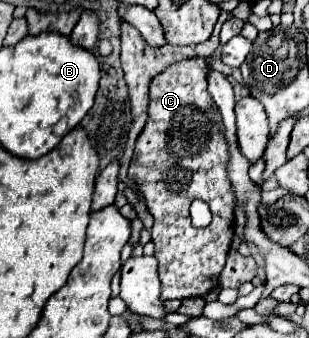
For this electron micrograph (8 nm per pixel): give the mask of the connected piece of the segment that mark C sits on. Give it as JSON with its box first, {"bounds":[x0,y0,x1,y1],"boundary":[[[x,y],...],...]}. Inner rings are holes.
{"bounds":[128,59,234,299],"boundary":[[[184,59],[170,65],[164,73],[156,75],[150,85],[150,107],[148,123],[140,133],[134,149],[134,159],[128,169],[128,177],[142,191],[148,211],[154,217],[152,241],[156,245],[154,257],[158,259],[158,275],[162,281],[162,299],[188,299],[204,297],[218,285],[220,271],[224,269],[226,255],[234,237],[234,193],[230,189],[230,179],[226,177],[228,145],[224,141],[222,125],[210,113],[212,99],[208,97],[208,61],[206,59]],[[194,199],[202,199],[210,205],[212,221],[204,229],[190,225],[188,207]]]}

